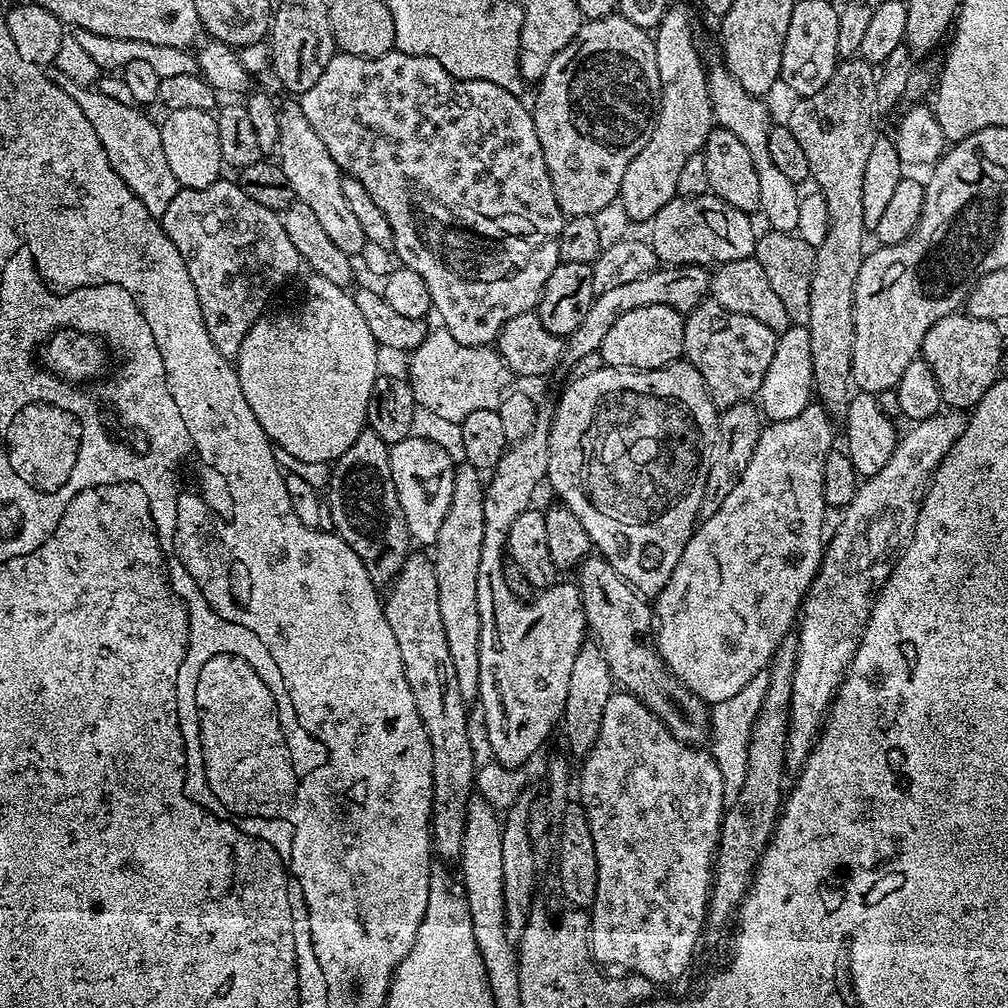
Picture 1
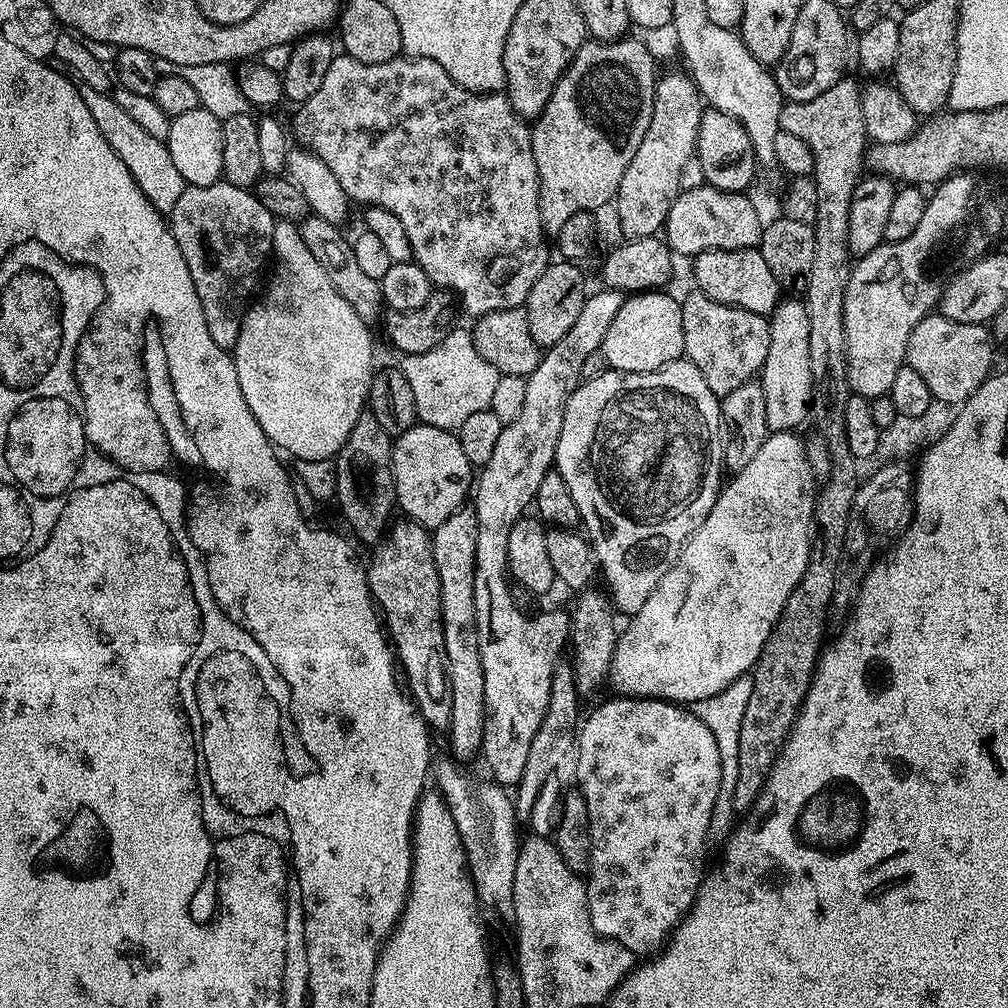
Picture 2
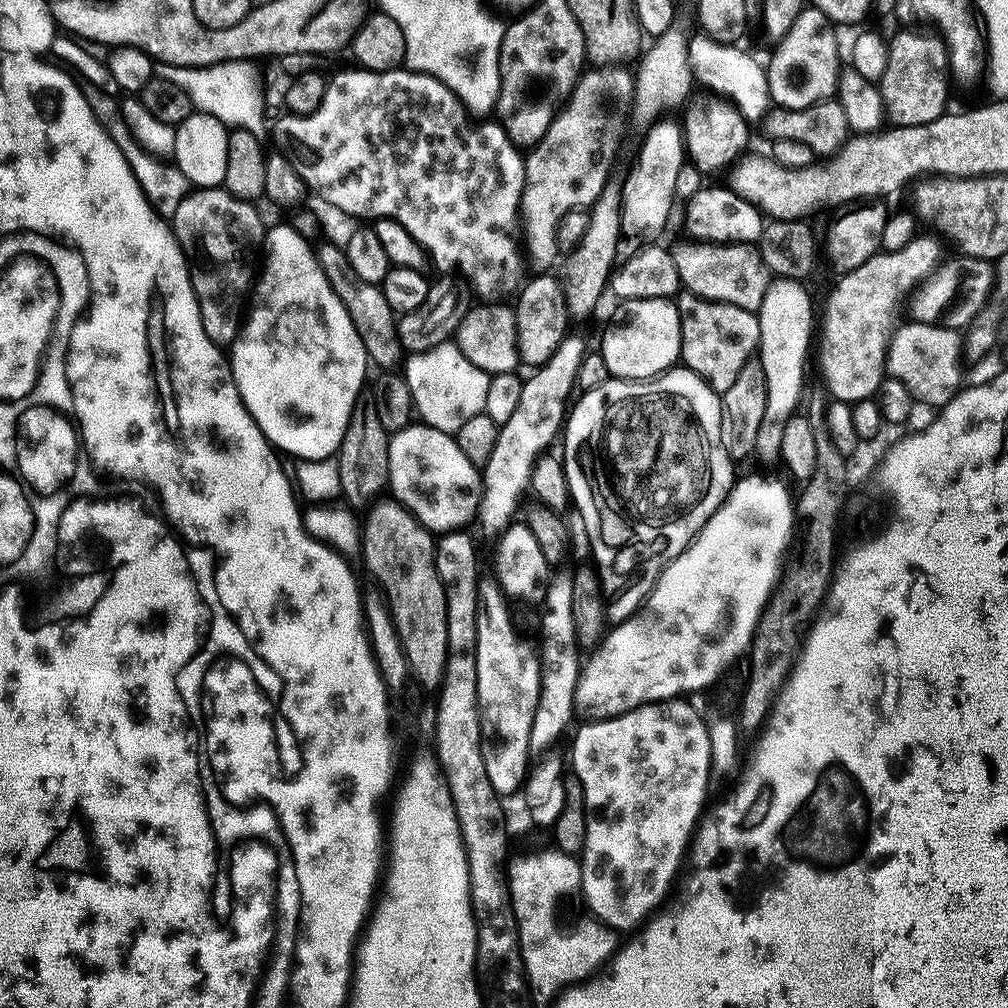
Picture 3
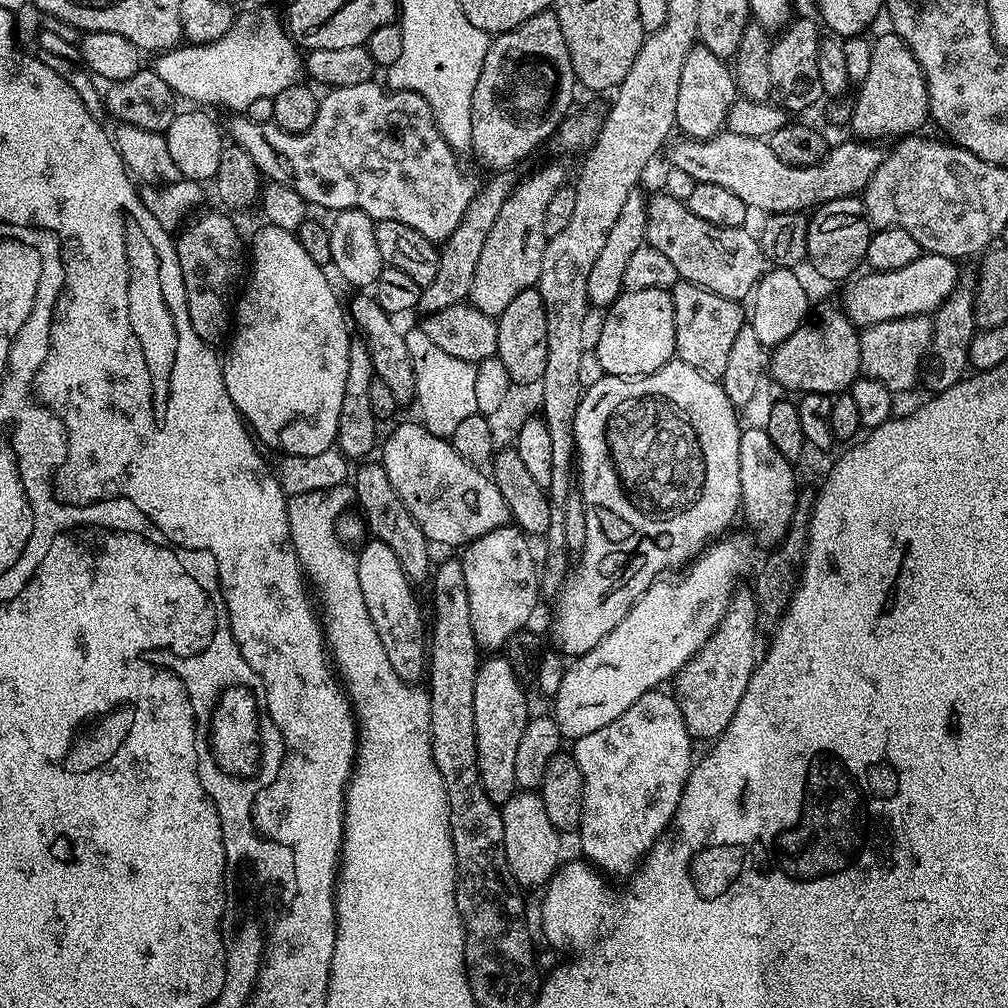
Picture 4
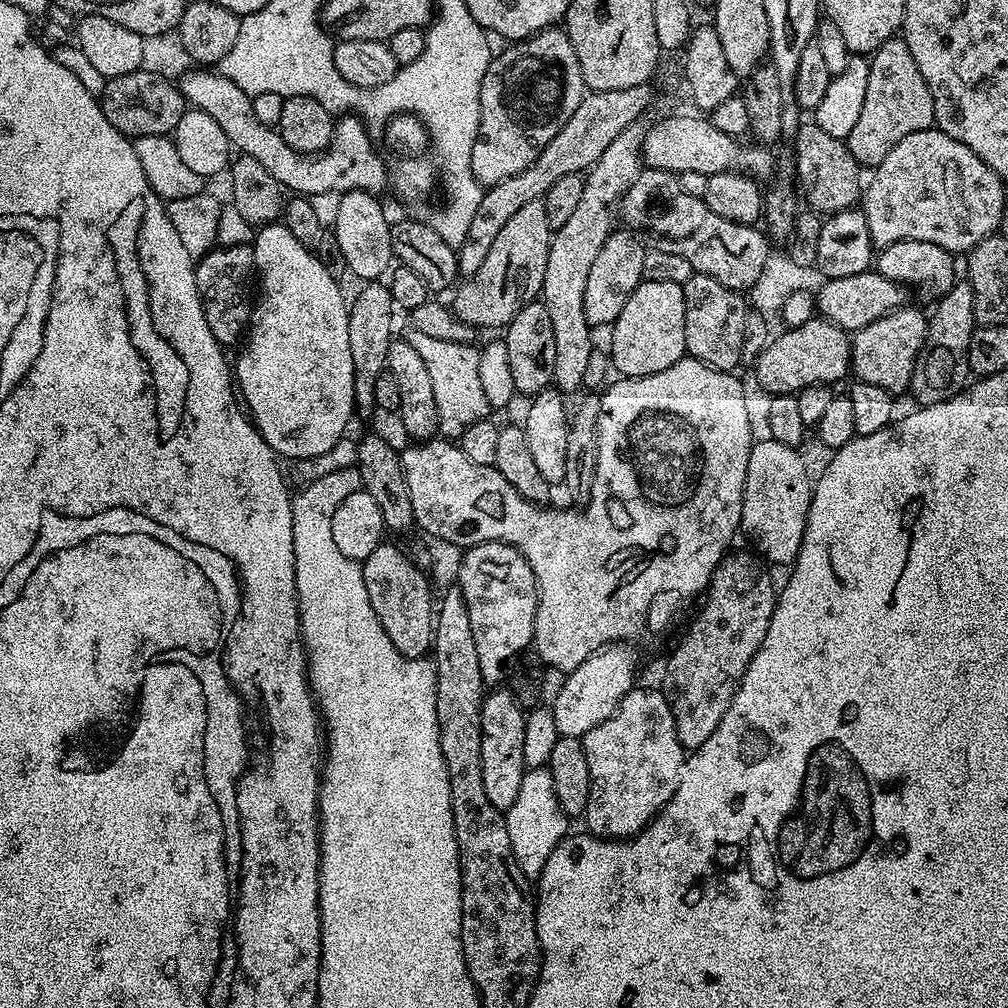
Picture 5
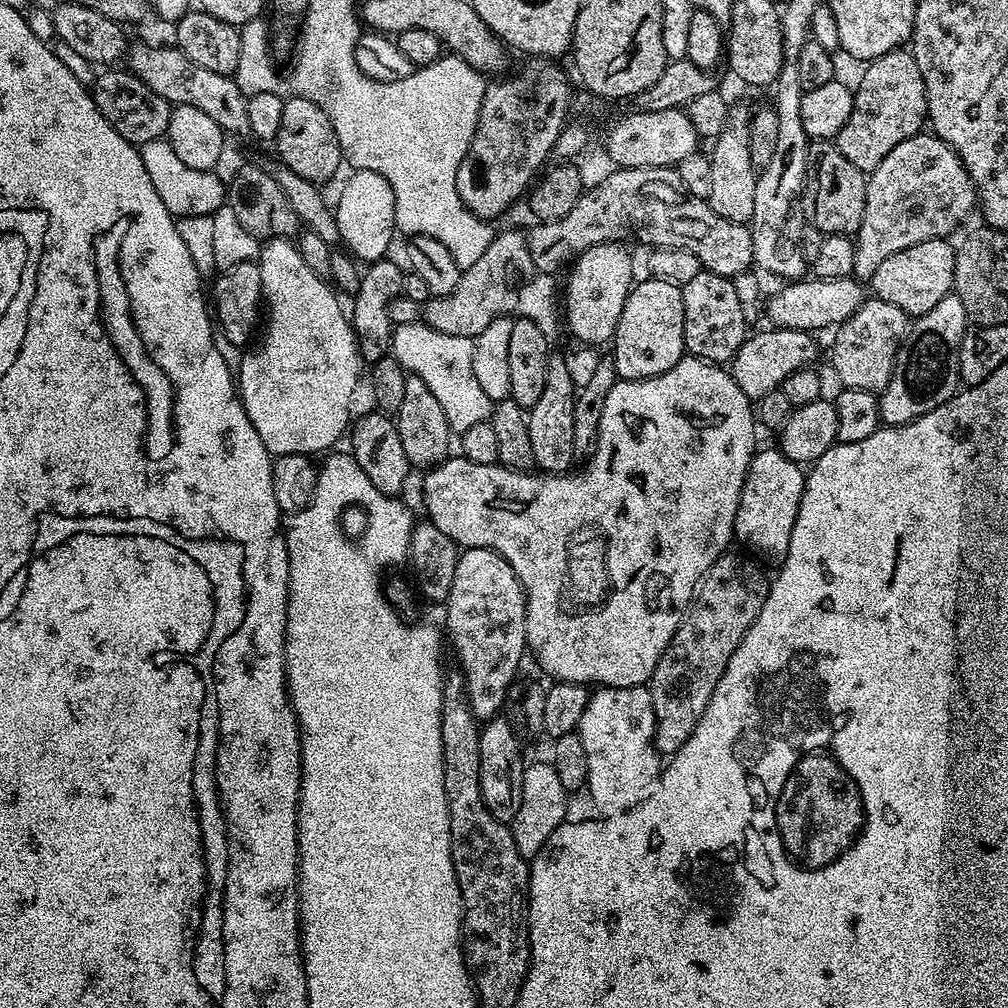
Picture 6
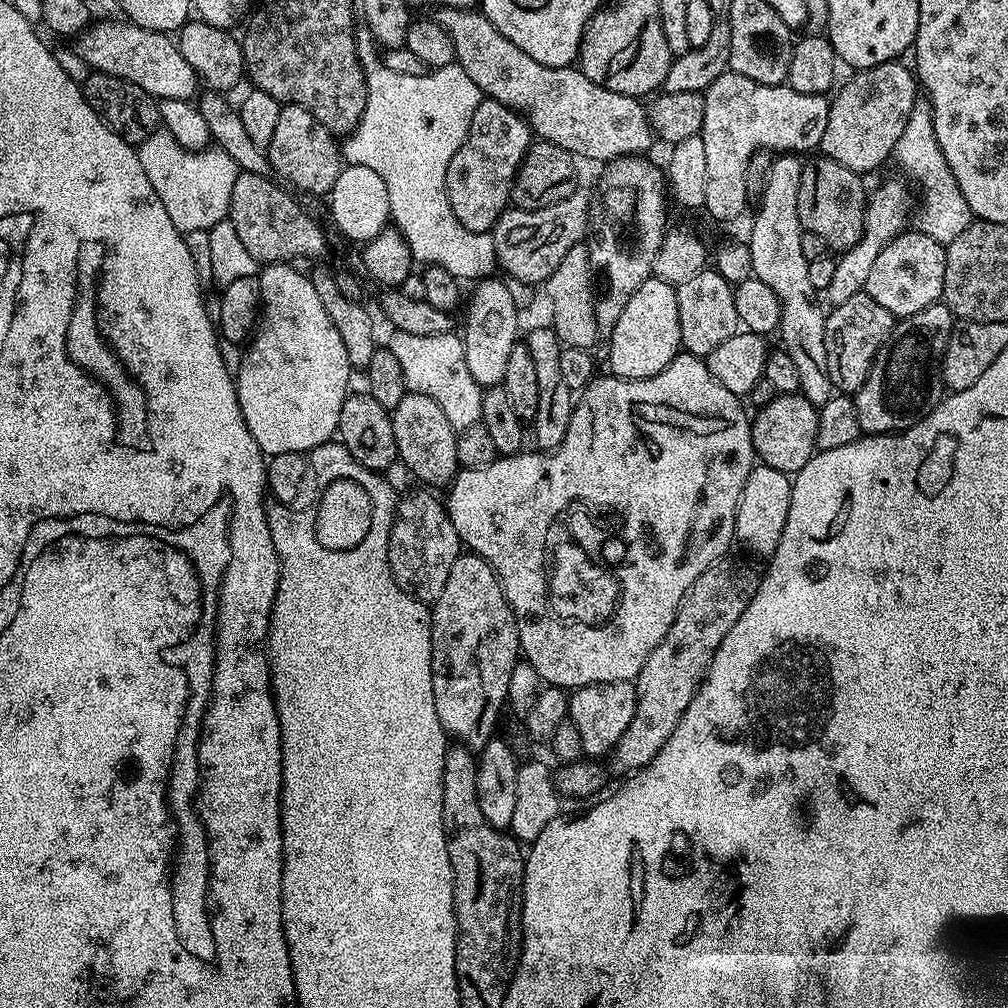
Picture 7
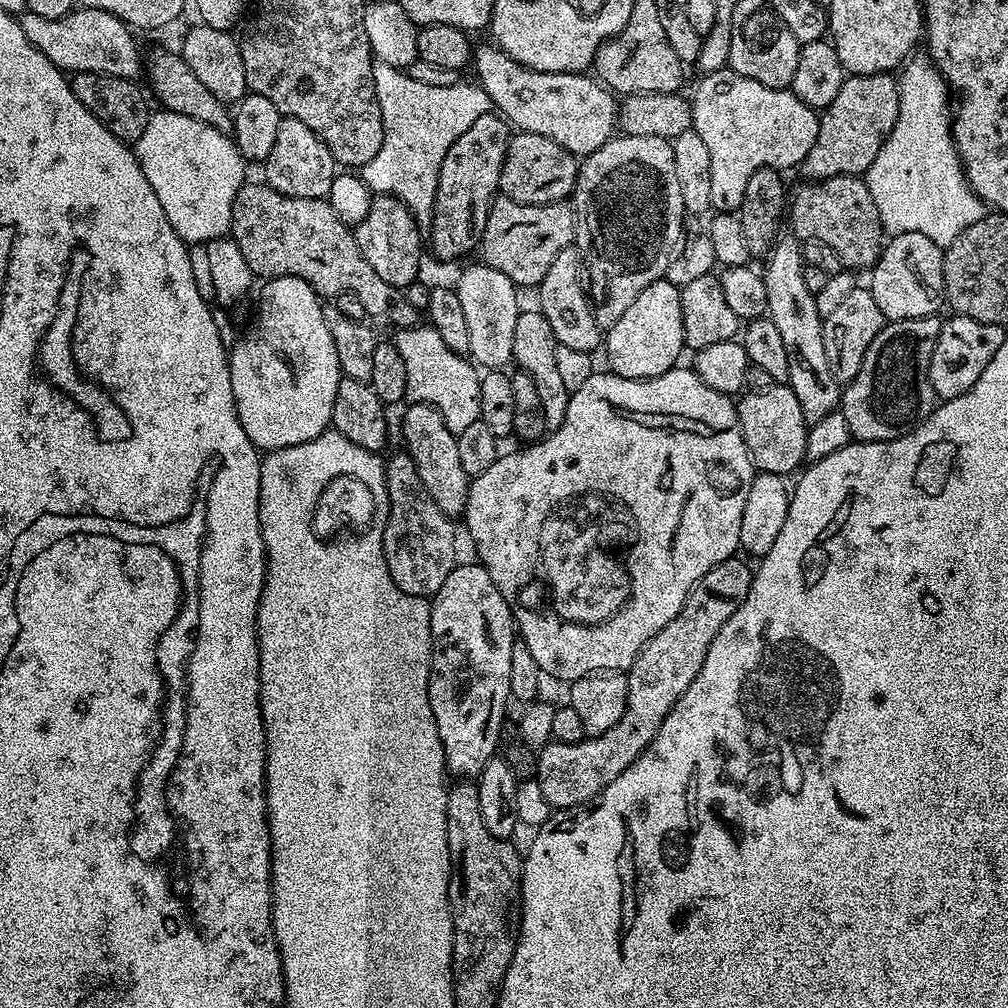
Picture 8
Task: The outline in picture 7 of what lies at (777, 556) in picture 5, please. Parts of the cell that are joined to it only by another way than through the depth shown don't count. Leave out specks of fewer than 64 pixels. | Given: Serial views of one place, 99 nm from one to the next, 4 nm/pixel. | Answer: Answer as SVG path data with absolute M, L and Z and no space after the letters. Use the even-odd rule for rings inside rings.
M757 463L746 478L736 507L735 543L741 544L752 556L772 557L774 550L778 550L782 530L786 530L786 514L790 514L791 497L792 480L789 473Z

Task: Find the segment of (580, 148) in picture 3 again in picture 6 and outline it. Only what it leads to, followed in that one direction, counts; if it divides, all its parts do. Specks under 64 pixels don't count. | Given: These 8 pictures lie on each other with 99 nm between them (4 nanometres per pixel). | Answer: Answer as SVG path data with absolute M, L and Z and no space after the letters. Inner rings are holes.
M501 231L486 246L486 254L474 262L474 266L463 269L458 286L445 296L433 296L424 301L423 323L442 334L458 334L458 338L475 338L499 316L516 312L520 285L533 271L532 255L528 249L525 233Z

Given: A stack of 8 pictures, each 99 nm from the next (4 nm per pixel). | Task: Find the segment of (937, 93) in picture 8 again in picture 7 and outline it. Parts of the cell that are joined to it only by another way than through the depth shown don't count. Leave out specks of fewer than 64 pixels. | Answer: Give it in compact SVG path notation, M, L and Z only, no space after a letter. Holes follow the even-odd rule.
M917 99L910 114L910 122L906 122L902 138L898 138L894 164L895 160L897 166L905 172L903 175L909 181L917 180L921 190L924 191L924 201L921 204L919 201L918 211L914 216L915 231L926 234L939 244L947 246L954 238L958 238L958 234L962 234L962 230L966 230L968 225L973 223L974 217L970 206L966 206L966 198L962 198L962 190L958 190L958 182L938 146L932 121L932 107L928 105L927 99Z

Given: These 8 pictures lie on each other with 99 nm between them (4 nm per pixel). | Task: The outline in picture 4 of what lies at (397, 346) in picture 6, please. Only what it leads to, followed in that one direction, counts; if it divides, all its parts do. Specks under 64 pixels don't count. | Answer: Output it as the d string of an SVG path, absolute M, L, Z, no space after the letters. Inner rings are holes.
M429 343L428 349L424 352L424 357L419 357L418 369L416 371L416 388L420 390L420 404L424 407L423 423L426 425L429 432L433 432L435 436L451 437L454 430L458 430L466 418L477 415L478 412L478 394L476 393L476 374L478 371L477 365L470 361L464 361L460 357L455 357L454 354L448 354L438 345Z

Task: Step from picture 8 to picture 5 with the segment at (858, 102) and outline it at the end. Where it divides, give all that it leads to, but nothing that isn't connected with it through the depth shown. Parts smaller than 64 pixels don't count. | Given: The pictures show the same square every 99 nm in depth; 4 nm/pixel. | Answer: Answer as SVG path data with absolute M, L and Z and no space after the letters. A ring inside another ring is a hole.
M904 39L887 40L871 53L868 69L870 82L866 82L862 114L858 114L858 123L846 141L850 154L861 166L881 164L906 134L931 129L936 118L930 86L926 86L926 78L922 78L922 70L918 70L918 62L914 62L914 54L910 54L910 46Z

